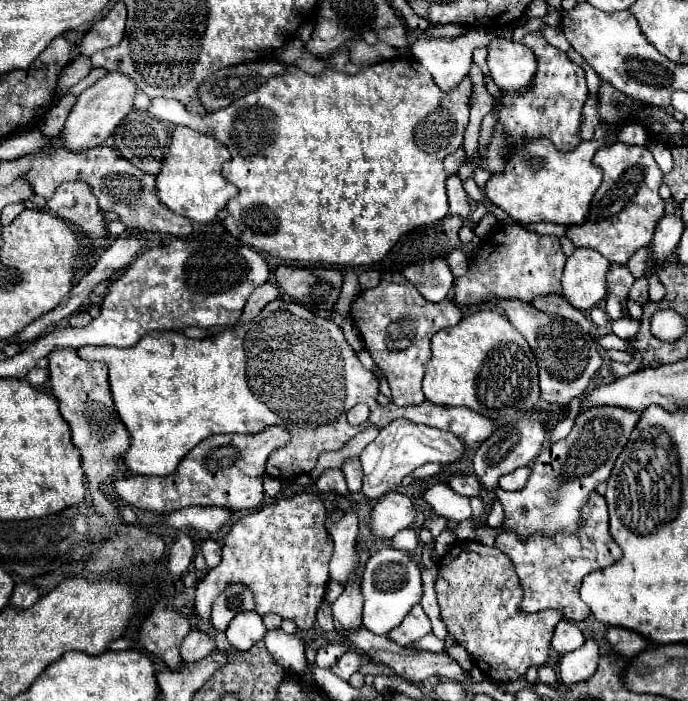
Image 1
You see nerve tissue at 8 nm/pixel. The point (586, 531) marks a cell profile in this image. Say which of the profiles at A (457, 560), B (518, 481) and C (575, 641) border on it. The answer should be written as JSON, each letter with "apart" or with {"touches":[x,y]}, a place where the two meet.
{"A":{"touches":[521,587]},"B":"apart","C":{"touches":[569,621]}}

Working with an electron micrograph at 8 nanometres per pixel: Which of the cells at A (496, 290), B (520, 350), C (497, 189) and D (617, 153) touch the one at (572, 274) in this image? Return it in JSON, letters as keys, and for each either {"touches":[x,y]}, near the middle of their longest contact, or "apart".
{"A":{"touches":[561,276]},"B":"apart","C":"apart","D":{"touches":[596,251]}}

